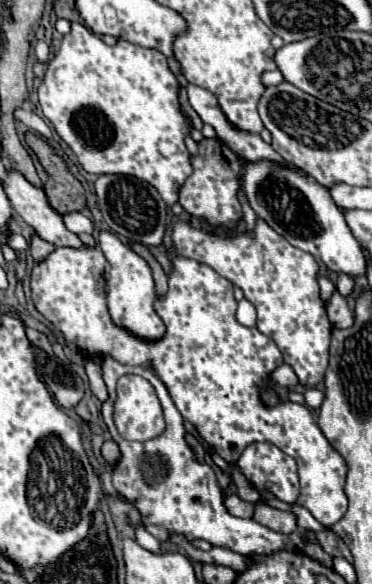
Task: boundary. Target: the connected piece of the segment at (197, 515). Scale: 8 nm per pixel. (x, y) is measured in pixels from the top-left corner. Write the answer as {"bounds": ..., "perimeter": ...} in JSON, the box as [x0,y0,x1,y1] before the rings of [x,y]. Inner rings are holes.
{"bounds":[102,356,302,556],"perimeter":[[[106,356],[102,362],[102,372],[104,372],[104,382],[108,388],[108,400],[102,404],[102,416],[104,422],[108,426],[110,436],[114,438],[114,442],[120,448],[120,460],[114,466],[112,472],[112,484],[116,488],[116,492],[120,492],[142,516],[142,526],[160,542],[168,542],[170,534],[180,534],[184,536],[188,542],[194,542],[198,538],[210,542],[212,546],[222,546],[226,550],[244,554],[244,556],[252,556],[252,554],[270,554],[276,550],[294,550],[294,548],[302,548],[302,536],[298,532],[294,534],[282,534],[282,532],[274,532],[262,524],[258,524],[256,520],[244,520],[244,518],[236,518],[230,516],[228,510],[224,508],[222,500],[220,500],[220,486],[216,480],[216,474],[212,470],[212,466],[198,462],[194,450],[190,448],[190,444],[186,442],[184,434],[184,418],[178,412],[178,408],[174,406],[166,386],[162,384],[162,380],[154,374],[152,368],[148,366],[128,366],[128,364],[120,364],[114,358]],[[124,374],[138,374],[142,378],[146,378],[154,388],[156,394],[160,396],[162,408],[164,408],[164,418],[166,418],[166,430],[146,442],[128,442],[122,440],[122,436],[118,436],[118,430],[114,428],[114,420],[112,420],[112,404],[116,400],[116,380]]]}

